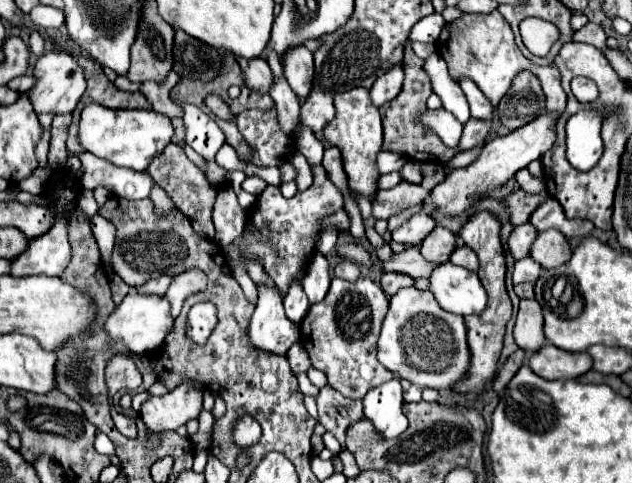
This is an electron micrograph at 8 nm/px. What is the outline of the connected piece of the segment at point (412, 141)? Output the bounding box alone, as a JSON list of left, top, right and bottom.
[380,41,458,161]

